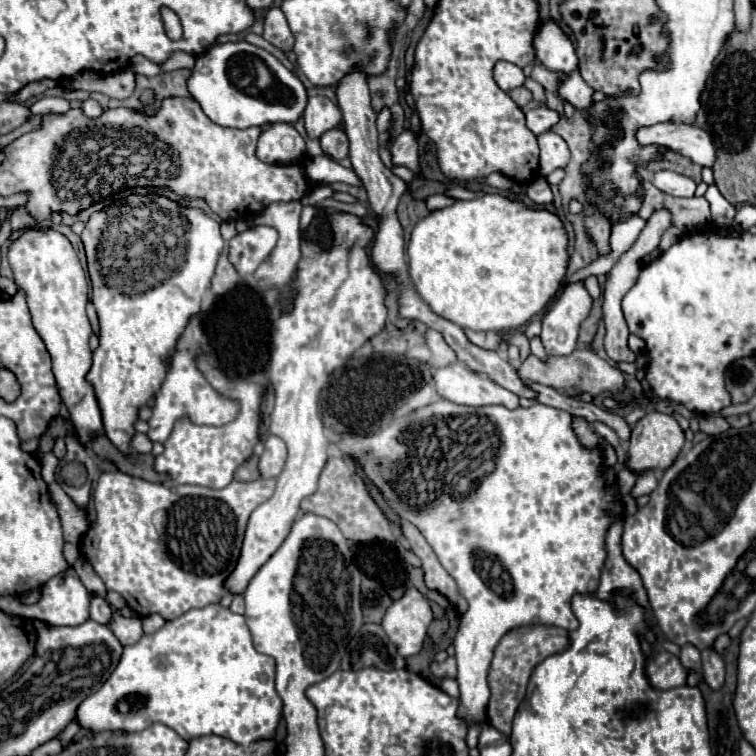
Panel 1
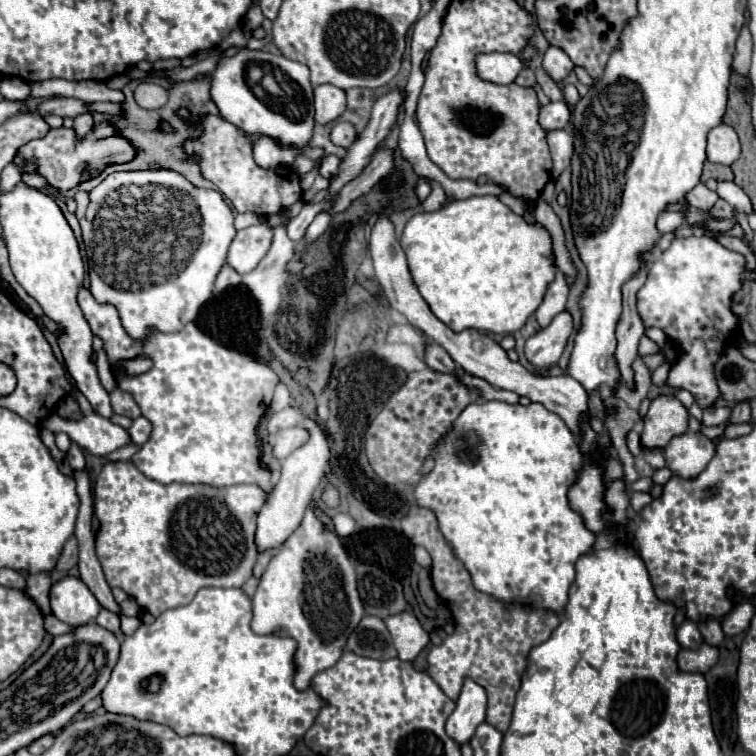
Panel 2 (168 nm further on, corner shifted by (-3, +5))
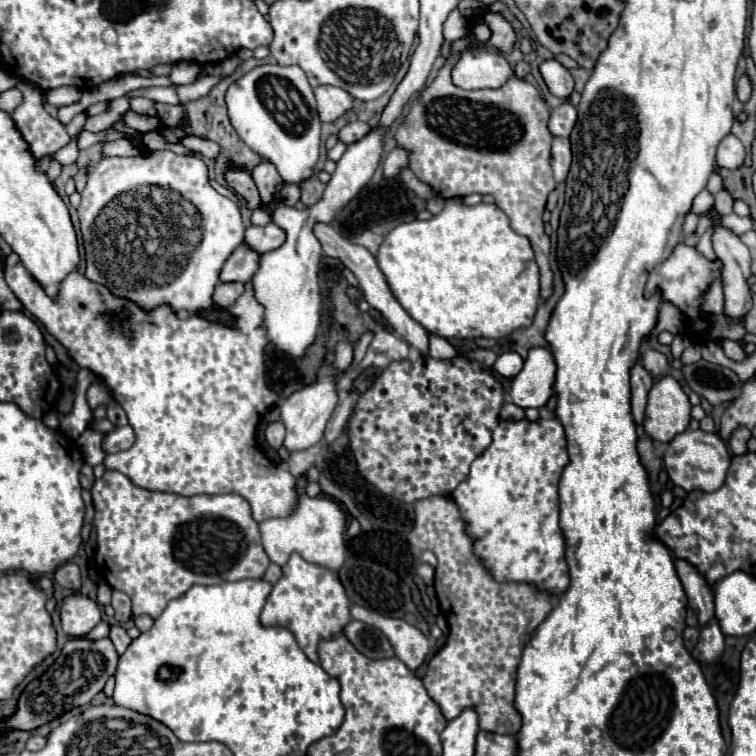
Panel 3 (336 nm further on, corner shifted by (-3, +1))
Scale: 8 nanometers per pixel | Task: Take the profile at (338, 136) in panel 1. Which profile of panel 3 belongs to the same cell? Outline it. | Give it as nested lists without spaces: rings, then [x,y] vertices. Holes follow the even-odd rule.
[[[355,120],[355,122],[345,124],[345,126],[339,130],[339,134],[337,134],[337,136],[339,136],[339,140],[341,140],[341,142],[345,142],[345,144],[353,144],[353,142],[361,140],[369,130],[371,130],[371,126],[369,126],[369,124]]]

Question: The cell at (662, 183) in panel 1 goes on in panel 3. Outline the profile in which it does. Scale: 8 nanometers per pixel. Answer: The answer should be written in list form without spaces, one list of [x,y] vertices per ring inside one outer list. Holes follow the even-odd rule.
[[[711,208],[707,216],[713,222],[713,250],[723,262],[725,314],[745,316],[751,308],[751,290],[747,286],[747,276],[751,274],[749,250],[737,234],[733,234],[719,222],[721,214],[715,208]]]

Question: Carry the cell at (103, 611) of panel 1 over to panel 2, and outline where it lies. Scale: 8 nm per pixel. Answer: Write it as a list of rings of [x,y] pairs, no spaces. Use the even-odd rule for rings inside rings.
[[[101,610],[99,612],[99,616],[97,616],[97,620],[95,620],[101,628],[105,628],[105,630],[109,630],[109,632],[113,632],[115,636],[123,636],[121,634],[121,624],[119,624],[119,616],[115,614],[115,612],[109,612],[109,610]]]

